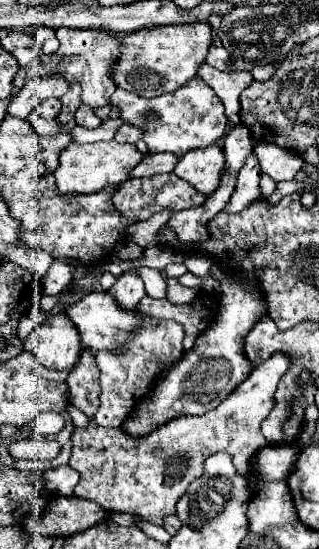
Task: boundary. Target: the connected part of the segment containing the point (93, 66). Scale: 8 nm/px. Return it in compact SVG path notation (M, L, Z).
M68 27L56 29L56 37L60 41L60 49L50 57L40 55L30 65L30 79L32 79L32 75L40 75L40 77L44 77L44 75L62 75L68 81L68 85L76 83L76 85L82 87L82 103L84 105L90 105L92 109L110 105L112 91L116 91L116 85L110 79L110 65L112 65L112 59L118 55L120 39L112 37L106 31L68 29Z

